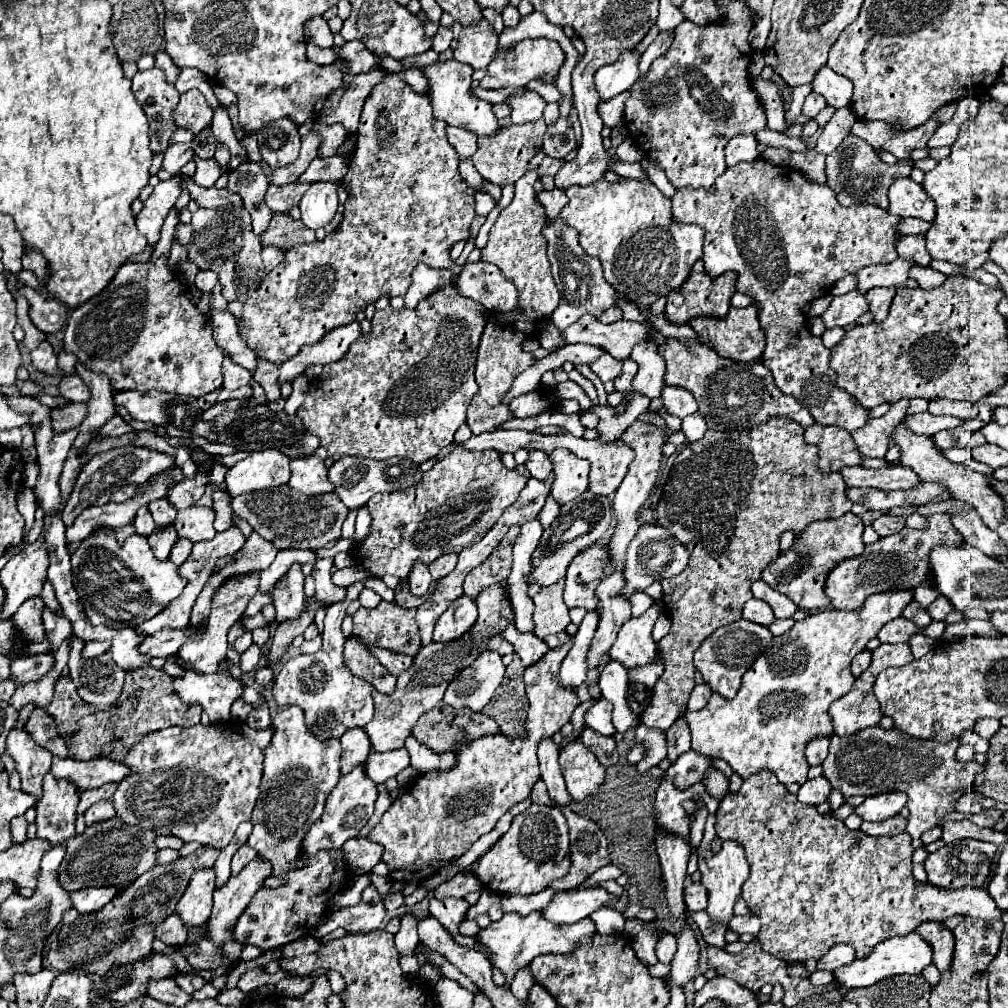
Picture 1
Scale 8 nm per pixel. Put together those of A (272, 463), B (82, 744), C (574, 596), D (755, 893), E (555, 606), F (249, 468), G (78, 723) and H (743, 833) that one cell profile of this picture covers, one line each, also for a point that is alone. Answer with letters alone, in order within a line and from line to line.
A F
B G
C
D H
E

